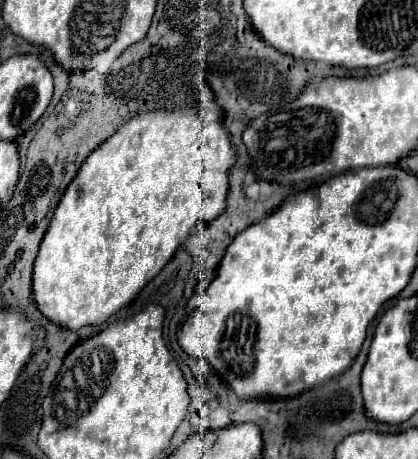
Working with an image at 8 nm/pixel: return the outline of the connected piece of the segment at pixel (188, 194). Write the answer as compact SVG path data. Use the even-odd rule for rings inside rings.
M206 85L198 102L188 109L148 111L122 125L82 163L40 243L32 275L32 297L40 313L60 327L78 331L84 325L100 325L126 307L172 259L198 221L212 221L224 211L228 169L234 161L236 155L228 129L222 125L220 107Z

